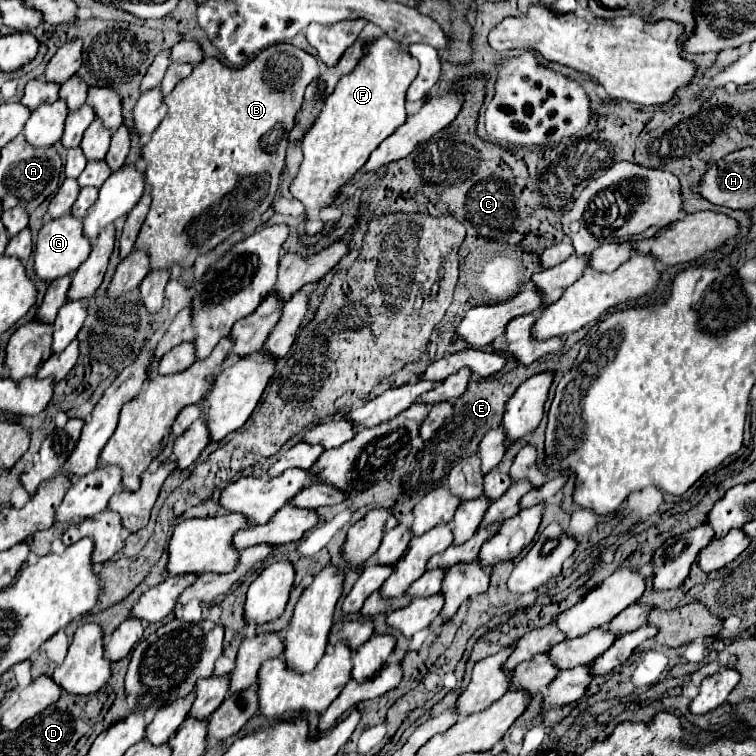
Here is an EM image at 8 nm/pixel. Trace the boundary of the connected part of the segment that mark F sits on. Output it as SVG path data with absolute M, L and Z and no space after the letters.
M386 34L368 42L368 48L364 50L366 54L360 58L360 64L356 64L348 76L338 80L320 116L304 136L304 160L290 192L306 206L306 234L322 230L322 220L318 218L320 208L334 202L338 196L336 192L366 164L370 152L404 124L406 118L406 92L416 78L418 60L402 50L398 40L392 40Z

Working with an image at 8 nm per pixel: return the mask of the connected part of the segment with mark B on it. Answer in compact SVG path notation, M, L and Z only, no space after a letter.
M276 44L262 50L242 68L226 68L216 58L204 58L192 74L164 98L168 114L142 148L142 158L148 164L144 178L152 188L152 204L138 234L136 248L148 252L152 270L168 270L174 266L180 270L192 268L200 254L210 252L248 220L264 214L272 206L284 168L288 132L302 106L306 86L318 74L316 56L292 44Z

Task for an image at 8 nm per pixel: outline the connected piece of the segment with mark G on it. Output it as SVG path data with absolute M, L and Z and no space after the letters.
M70 214L56 218L56 220L50 220L38 232L36 254L34 254L34 272L44 282L50 282L50 280L56 280L62 276L70 276L88 258L90 250L92 250L92 246L88 244L88 240L82 234L82 222L80 220L72 218Z

